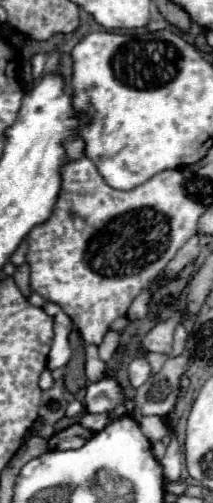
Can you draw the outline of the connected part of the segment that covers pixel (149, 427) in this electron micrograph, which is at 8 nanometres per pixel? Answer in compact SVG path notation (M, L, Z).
M146 416L138 424L140 424L142 434L146 434L146 438L150 438L150 442L158 442L168 436L168 424L160 416Z

